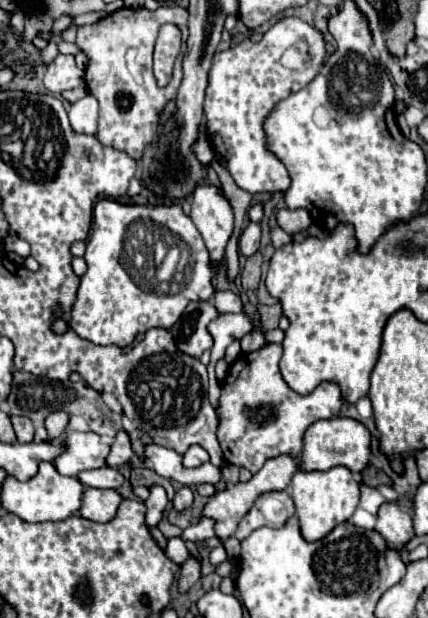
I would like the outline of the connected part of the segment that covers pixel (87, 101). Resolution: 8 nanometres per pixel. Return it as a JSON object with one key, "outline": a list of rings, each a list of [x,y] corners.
{"outline":[[[91,94],[71,104],[69,120],[71,120],[73,130],[79,134],[95,134],[97,132],[97,112],[99,112],[97,100]]]}

